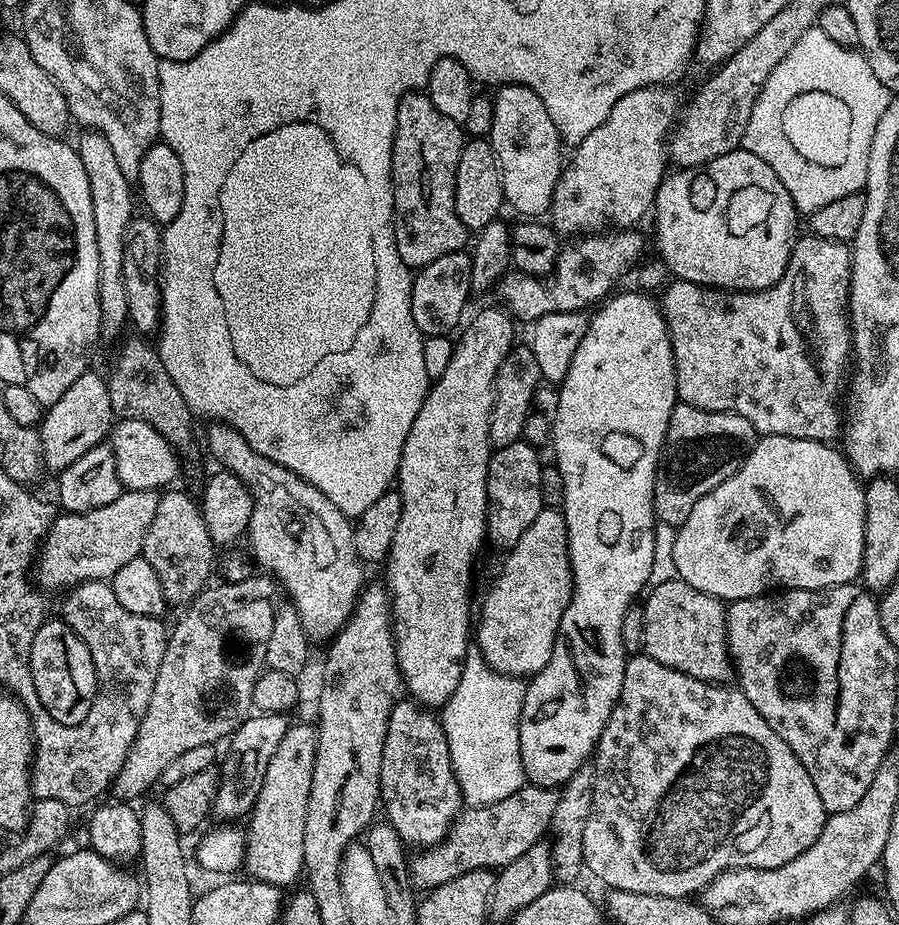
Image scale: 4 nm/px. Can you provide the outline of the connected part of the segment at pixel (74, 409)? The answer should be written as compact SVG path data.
M95 370L82 373L58 398L58 402L47 405L44 419L38 425L40 445L44 451L44 467L56 474L69 468L82 454L94 450L94 446L105 443L109 439L114 427L114 417L110 406L110 390L108 381L103 375L99 376Z

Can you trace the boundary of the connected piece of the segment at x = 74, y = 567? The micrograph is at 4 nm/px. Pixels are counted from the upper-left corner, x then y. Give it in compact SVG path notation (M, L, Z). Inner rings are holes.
M121 491L114 502L106 502L106 506L92 508L89 512L64 512L53 519L48 528L48 534L44 537L44 543L40 545L38 559L34 564L34 572L40 575L40 580L48 588L60 588L63 584L75 585L86 580L111 581L112 576L126 562L130 562L135 556L144 551L144 539L150 530L150 522L154 522L154 510L158 510L160 496L156 492L130 492Z

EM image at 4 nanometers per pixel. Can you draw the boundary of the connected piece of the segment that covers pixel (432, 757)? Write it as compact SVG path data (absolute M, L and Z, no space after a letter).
M411 698L397 699L392 708L390 722L386 730L386 742L382 750L382 770L380 771L380 804L387 823L391 824L398 838L405 846L412 844L416 850L432 848L444 839L448 827L456 821L462 811L462 797L456 775L452 769L450 746L446 742L444 725L436 720L431 711Z

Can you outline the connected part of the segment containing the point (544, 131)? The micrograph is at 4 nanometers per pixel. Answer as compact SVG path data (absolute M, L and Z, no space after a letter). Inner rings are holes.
M505 84L499 89L500 93L494 96L494 120L492 122L492 134L490 143L496 155L496 164L500 167L500 181L507 207L513 208L524 218L540 218L551 209L552 195L556 184L560 181L562 171L562 159L560 160L560 148L562 141L550 114L546 114L546 106L542 106L542 98L534 94L521 84Z

